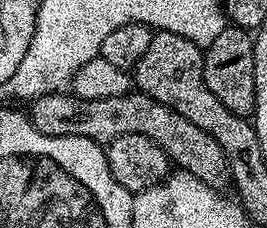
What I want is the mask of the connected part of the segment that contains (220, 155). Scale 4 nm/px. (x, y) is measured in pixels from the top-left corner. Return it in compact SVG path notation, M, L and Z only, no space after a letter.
M132 90L117 98L101 98L100 100L83 100L80 96L68 94L66 91L54 92L48 96L38 96L35 100L30 101L29 115L31 127L46 136L80 136L96 142L110 142L121 134L141 134L153 142L157 142L157 146L161 146L161 150L167 155L168 160L173 162L176 169L193 174L193 178L205 182L205 186L223 190L223 187L228 187L231 184L231 171L227 165L225 152L221 150L217 138L213 138L213 134L201 130L201 126L193 126L193 122L189 122L189 118L185 118L181 114L177 114L177 110L149 98L144 92Z

